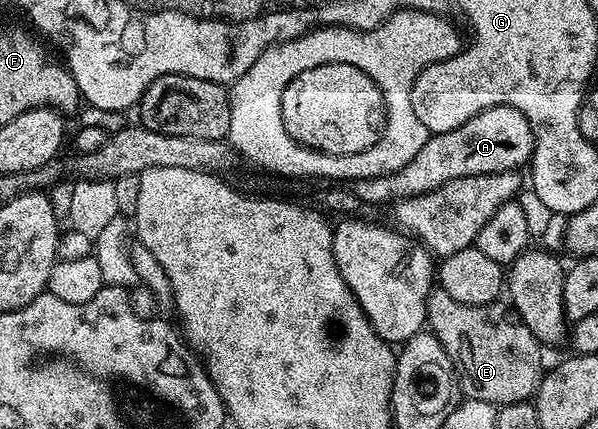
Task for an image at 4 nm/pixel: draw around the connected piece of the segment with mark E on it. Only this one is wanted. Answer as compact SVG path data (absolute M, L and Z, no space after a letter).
M436 286L428 296L426 324L456 363L460 386L467 399L485 400L499 406L535 397L546 371L544 356L540 353L542 345L507 303L466 306L454 302L450 294Z

